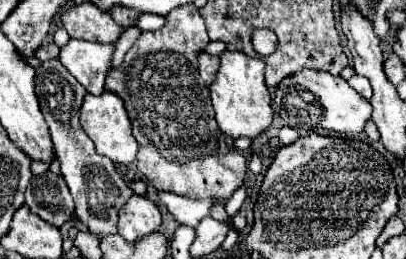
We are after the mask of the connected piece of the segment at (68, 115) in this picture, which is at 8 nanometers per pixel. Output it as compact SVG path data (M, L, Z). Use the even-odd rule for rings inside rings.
M58 59L44 61L34 77L36 83L36 97L40 101L42 115L50 129L50 139L60 161L60 171L70 187L70 193L76 203L76 217L86 229L104 239L108 235L118 233L118 209L132 197L132 189L122 181L122 175L116 171L114 163L108 157L96 153L92 139L80 127L80 107L86 95L84 87L58 63Z

